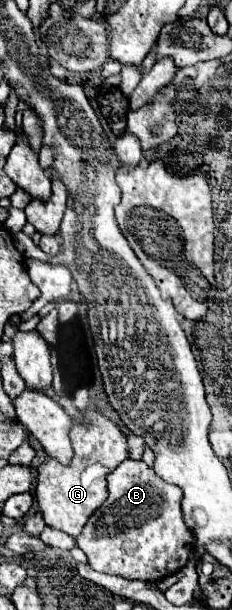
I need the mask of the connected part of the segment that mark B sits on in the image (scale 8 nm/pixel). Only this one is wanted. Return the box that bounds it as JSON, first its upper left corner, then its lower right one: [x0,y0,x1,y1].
[77,459,195,583]

